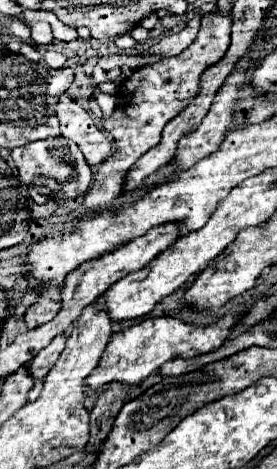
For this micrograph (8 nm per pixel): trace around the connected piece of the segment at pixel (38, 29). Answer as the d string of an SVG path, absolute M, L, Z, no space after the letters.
M29 23L29 29L31 29L31 39L35 43L51 43L53 41L53 33L51 33L51 27L49 23Z

